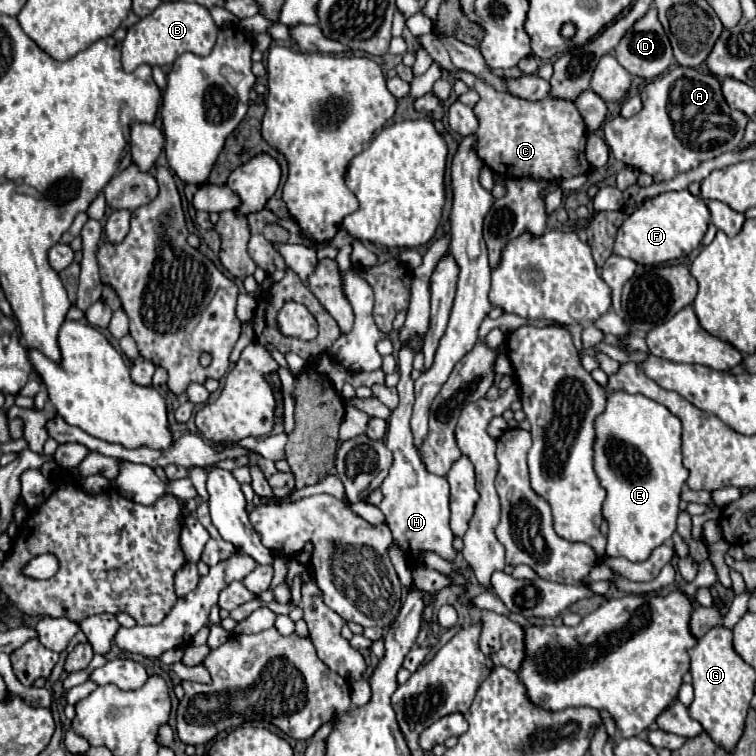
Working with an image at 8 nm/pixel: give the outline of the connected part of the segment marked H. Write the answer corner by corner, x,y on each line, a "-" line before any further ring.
404,344
398,352
397,368
400,372
400,382
396,389
400,394
400,404
396,410
392,410
388,422
388,432
384,438
384,444
394,454
394,464
390,468
390,474
386,476
386,480
380,486
384,498
378,504
378,508
386,516
386,524
388,524
390,532
394,536
394,544
402,548
408,566
416,566
416,562
420,562
418,554
422,550
434,550
436,554
440,554
444,560
450,560
450,562
456,558
456,550
452,546
454,534
448,524
450,522
450,508
448,508
450,492
448,492
446,478
434,476
426,470
426,466
422,464
422,458
416,452
414,442
412,442
410,419
415,402
415,392
411,372
415,354
414,348
408,348

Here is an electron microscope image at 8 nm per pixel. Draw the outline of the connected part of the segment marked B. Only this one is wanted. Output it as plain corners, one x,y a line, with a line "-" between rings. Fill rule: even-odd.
168,2
160,4
150,16
142,18
138,24
128,28
128,34
122,42
122,68
132,72
140,64
148,66
168,66
180,54
194,52
198,56
208,56
216,42
216,24
208,8
190,2

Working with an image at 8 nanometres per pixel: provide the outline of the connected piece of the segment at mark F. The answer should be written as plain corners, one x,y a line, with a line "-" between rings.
688,190
664,192
642,202
618,228
614,254
630,258
642,266
662,264
690,254
702,242
710,222
710,210
702,198
692,196

